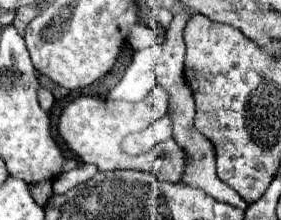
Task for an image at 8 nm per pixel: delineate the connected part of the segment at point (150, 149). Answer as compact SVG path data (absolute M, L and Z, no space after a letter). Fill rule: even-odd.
M155 85L155 89L139 103L81 95L63 109L59 119L59 131L63 141L85 163L97 165L99 171L137 169L153 173L159 181L179 183L185 173L187 153L175 143L175 139L155 143L151 131L151 123L165 117L165 113L167 113L167 93L161 85ZM123 148L132 148L132 155Z

